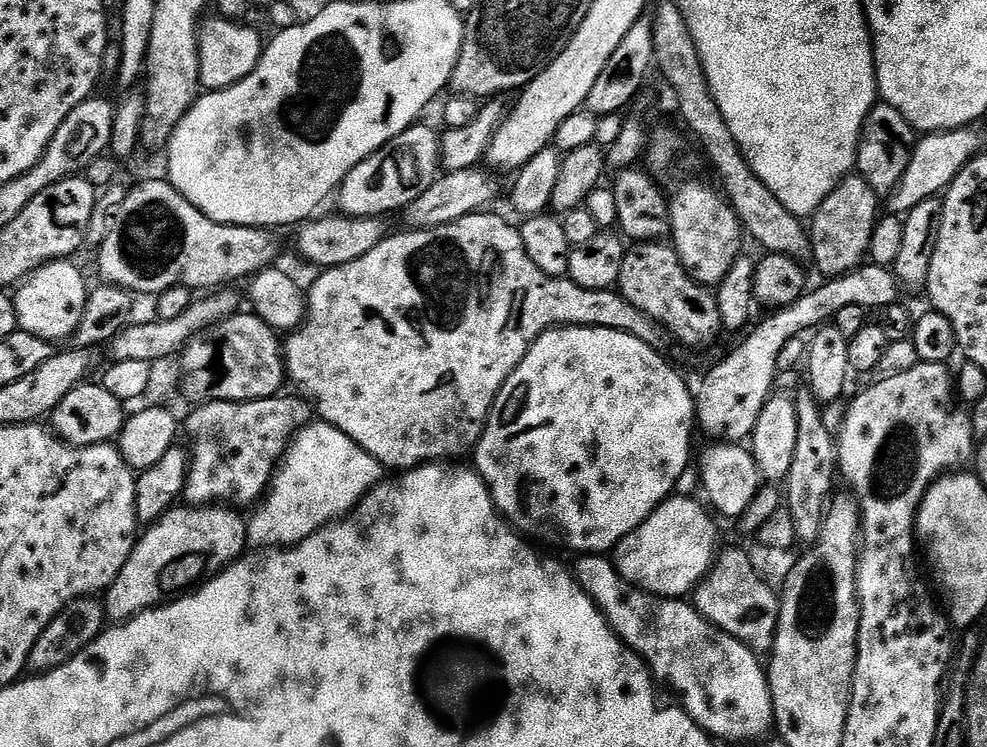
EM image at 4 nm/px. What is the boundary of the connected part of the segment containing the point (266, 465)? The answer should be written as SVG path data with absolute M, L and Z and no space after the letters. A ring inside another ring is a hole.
M273 394L255 400L210 400L206 404L193 407L191 411L188 432L192 435L192 444L190 443L188 481L184 484L183 499L192 506L228 502L231 501L228 500L231 496L245 496L246 499L255 501L269 487L270 477L281 459L280 436L291 437L314 416L308 401L296 394Z

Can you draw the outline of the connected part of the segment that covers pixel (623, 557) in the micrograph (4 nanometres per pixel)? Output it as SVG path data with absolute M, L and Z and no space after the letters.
M673 494L658 504L632 533L624 536L614 549L614 563L623 580L628 580L636 588L655 596L684 598L695 593L696 585L708 575L716 562L718 555L716 543L720 540L720 532L712 521L713 513L703 503L701 504L688 496Z

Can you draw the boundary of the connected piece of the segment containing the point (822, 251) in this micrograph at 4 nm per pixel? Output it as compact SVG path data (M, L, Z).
M859 174L845 176L811 217L810 253L817 266L825 272L825 277L843 276L853 268L861 267L868 256L868 243L872 240L872 229L878 219L876 196L868 184L871 183Z

